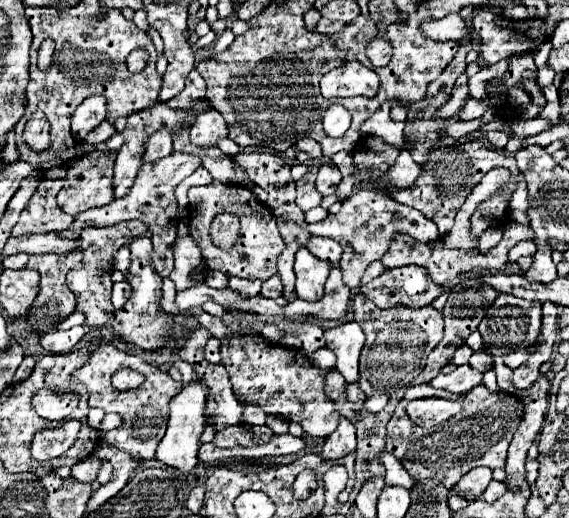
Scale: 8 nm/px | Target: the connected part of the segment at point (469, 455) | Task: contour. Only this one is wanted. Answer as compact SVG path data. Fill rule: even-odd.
M479 384L467 394L465 410L453 416L441 426L421 428L405 412L401 402L387 424L385 450L391 452L405 470L417 480L437 480L445 488L453 488L461 474L477 466L487 466L491 470L505 468L509 442L523 418L525 404L509 392L489 392L485 384ZM497 404L497 406L495 406Z

